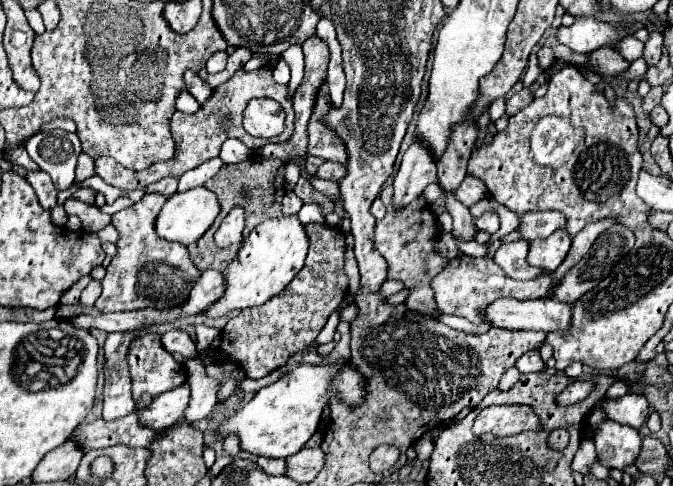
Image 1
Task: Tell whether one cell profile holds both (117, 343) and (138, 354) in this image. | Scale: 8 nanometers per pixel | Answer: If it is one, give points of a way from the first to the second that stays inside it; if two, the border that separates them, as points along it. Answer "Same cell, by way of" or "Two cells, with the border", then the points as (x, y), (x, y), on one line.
Two cells, with the border (136, 337), (131, 342), (129, 351), (126, 355), (128, 373), (131, 377), (132, 397), (135, 401), (136, 409)

